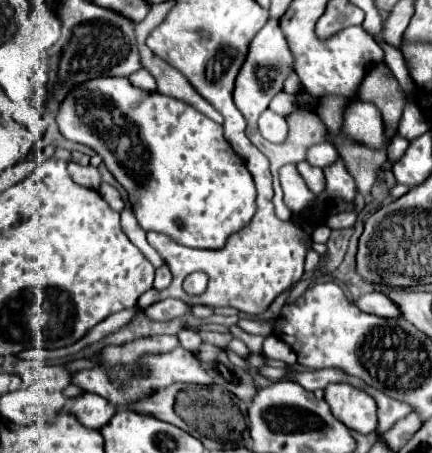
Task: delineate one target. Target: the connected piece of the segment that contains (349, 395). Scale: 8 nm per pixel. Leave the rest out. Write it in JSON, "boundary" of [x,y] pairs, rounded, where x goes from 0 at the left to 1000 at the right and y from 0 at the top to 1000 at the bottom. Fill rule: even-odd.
{"boundary":[[[766,845],[752,859],[752,885],[771,916],[799,934],[813,951],[859,956],[873,947],[873,894],[868,881],[808,845]]]}

